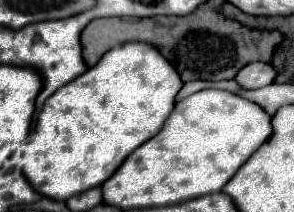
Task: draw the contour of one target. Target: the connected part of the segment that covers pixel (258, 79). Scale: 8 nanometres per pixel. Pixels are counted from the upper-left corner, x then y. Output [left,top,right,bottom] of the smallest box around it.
[234,62,276,90]

